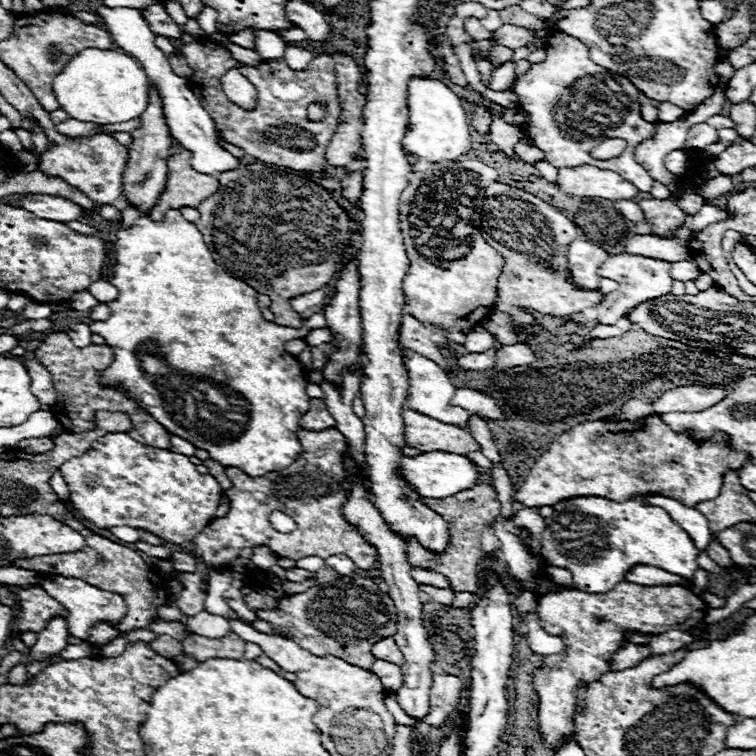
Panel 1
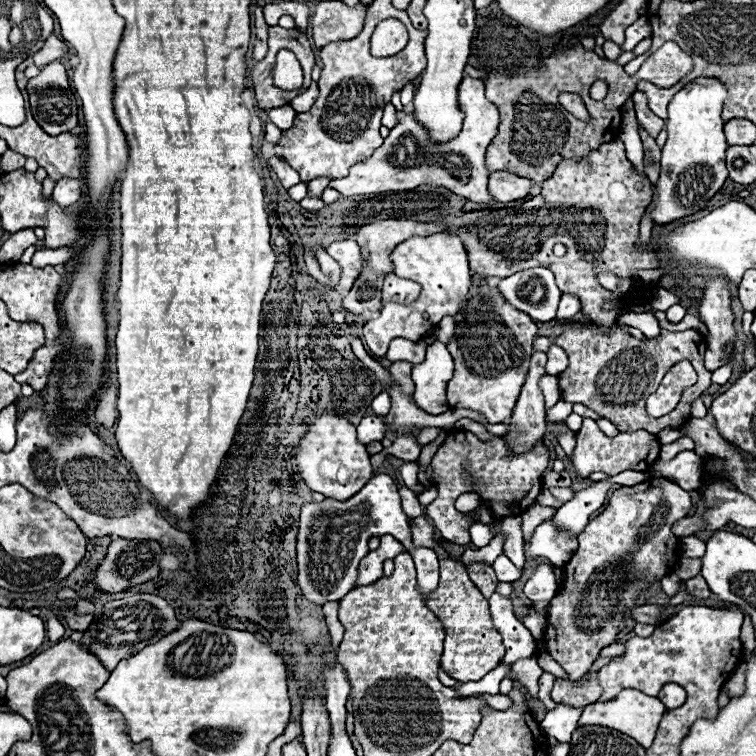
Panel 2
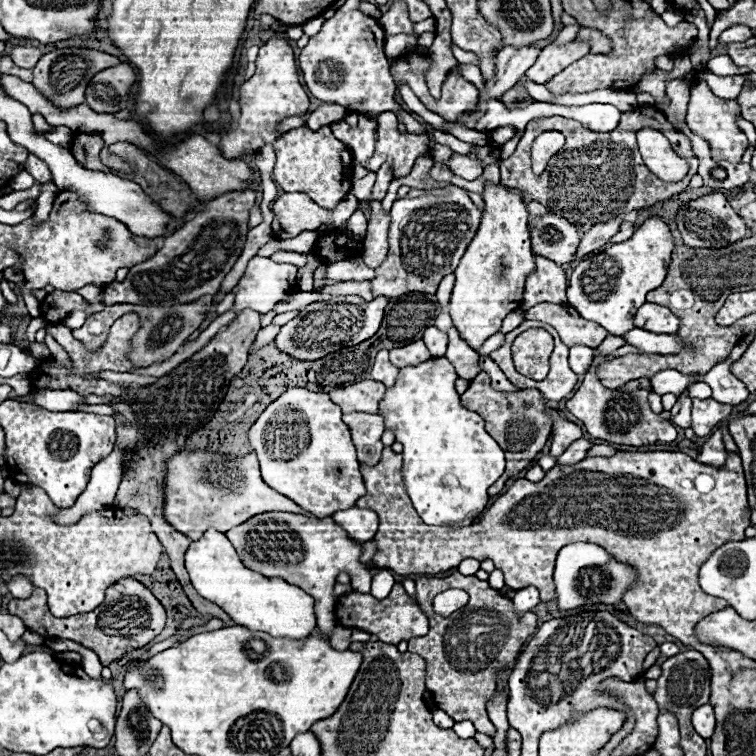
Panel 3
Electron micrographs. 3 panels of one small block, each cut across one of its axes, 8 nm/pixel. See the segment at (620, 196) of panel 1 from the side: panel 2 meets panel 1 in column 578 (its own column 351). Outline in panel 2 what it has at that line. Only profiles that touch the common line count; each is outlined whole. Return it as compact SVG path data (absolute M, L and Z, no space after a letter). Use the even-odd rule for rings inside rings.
M466 76L458 88L458 104L466 118L462 132L454 140L446 144L430 144L428 132L416 124L414 116L398 112L398 124L390 130L384 144L368 160L354 164L346 178L330 180L328 186L338 190L342 196L364 196L414 190L422 184L436 184L462 198L468 198L474 204L494 204L494 198L488 194L490 170L484 164L484 154L486 146L498 132L498 108L484 96L482 80L470 76Z

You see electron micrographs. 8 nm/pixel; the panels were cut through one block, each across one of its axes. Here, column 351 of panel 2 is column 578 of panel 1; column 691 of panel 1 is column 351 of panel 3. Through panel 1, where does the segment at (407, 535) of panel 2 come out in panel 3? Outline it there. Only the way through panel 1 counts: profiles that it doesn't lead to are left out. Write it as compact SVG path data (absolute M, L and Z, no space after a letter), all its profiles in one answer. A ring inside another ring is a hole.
M266 512L256 514L244 524L226 532L228 540L234 544L240 560L250 568L268 578L282 578L288 584L300 586L304 592L316 600L318 630L324 632L334 628L334 584L340 572L352 576L352 588L360 593L370 592L372 568L360 562L362 544L352 540L348 532L336 524L332 518L316 518L292 512Z

